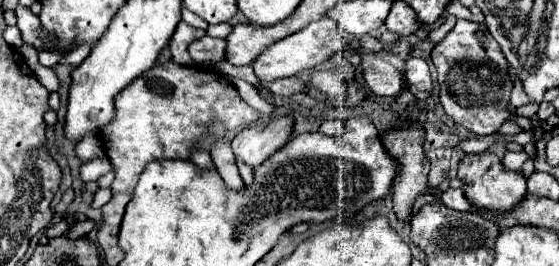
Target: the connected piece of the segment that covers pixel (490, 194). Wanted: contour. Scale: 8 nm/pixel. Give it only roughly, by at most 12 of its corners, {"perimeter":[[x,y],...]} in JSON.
{"perimeter":[[493,153],[463,155],[457,177],[479,211],[509,213],[525,177]]}

